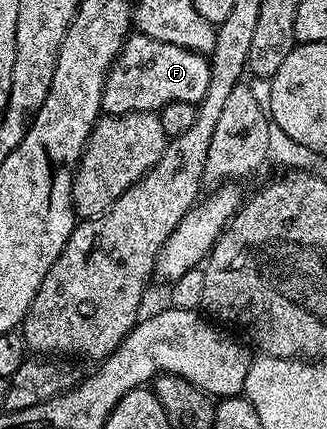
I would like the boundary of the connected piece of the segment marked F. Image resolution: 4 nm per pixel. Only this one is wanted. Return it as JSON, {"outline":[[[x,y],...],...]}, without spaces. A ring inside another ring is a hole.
{"outline":[[[131,34],[126,37],[120,54],[106,75],[102,112],[108,116],[123,116],[133,112],[158,114],[172,102],[199,105],[204,94],[208,94],[209,81],[210,61],[203,53],[172,46],[172,42]]]}

